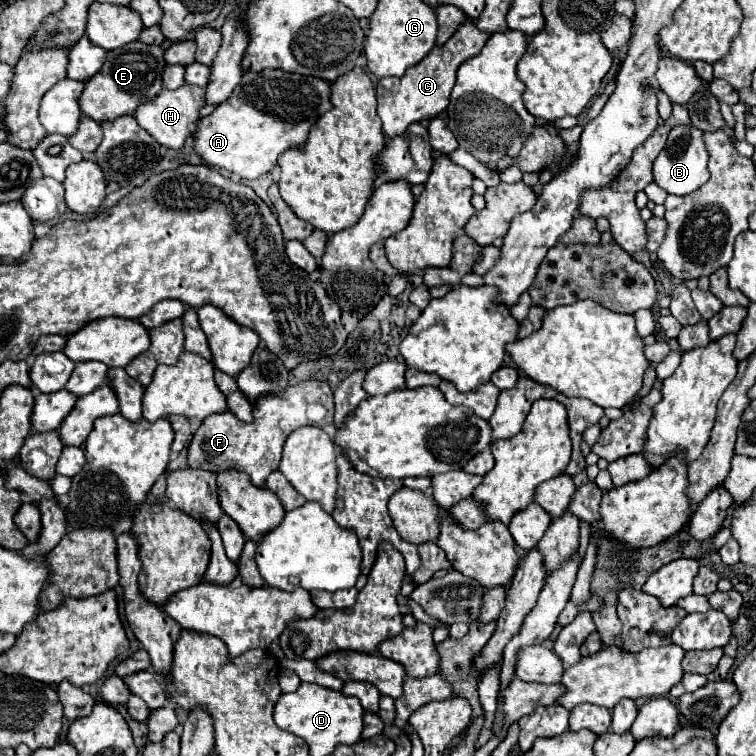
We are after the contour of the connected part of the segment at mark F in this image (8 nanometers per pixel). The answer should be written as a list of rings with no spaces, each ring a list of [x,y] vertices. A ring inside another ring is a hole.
[[[215,370],[215,382],[219,390],[227,396],[229,410],[221,414],[213,414],[203,420],[199,430],[193,434],[191,444],[187,446],[187,466],[207,472],[225,472],[225,470],[241,470],[249,474],[255,486],[265,486],[265,478],[279,468],[281,448],[287,436],[301,426],[329,426],[333,424],[333,392],[327,382],[309,380],[303,384],[295,384],[287,388],[281,396],[261,396],[253,404],[243,396],[237,388],[235,378],[229,378],[225,372]],[[253,408],[253,416],[251,416]],[[319,410],[319,412],[311,412]],[[251,422],[251,424],[245,424]]]

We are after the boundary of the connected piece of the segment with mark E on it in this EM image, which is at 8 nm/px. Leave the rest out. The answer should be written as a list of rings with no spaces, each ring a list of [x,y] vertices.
[[[139,40],[107,52],[107,62],[103,64],[101,72],[97,72],[85,84],[85,92],[79,98],[81,112],[99,124],[117,120],[125,114],[133,114],[141,104],[145,104],[163,90],[161,72],[167,66],[163,54],[165,50],[161,46],[143,44]]]

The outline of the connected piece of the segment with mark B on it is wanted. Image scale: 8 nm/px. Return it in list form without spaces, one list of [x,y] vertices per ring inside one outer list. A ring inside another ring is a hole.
[[[683,124],[683,126],[671,128],[667,144],[653,164],[653,176],[655,176],[655,182],[661,188],[665,188],[669,194],[685,196],[685,194],[691,194],[693,190],[701,188],[705,184],[705,180],[709,180],[707,162],[709,162],[709,152],[705,148],[703,132],[699,128],[693,128],[691,124]]]

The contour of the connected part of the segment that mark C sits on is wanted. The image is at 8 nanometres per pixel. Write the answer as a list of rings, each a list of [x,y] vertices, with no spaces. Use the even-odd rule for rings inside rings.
[[[469,20],[457,28],[457,32],[447,40],[447,44],[435,46],[433,52],[429,52],[429,56],[425,56],[425,60],[421,60],[421,64],[417,64],[415,68],[409,68],[405,72],[405,76],[381,78],[377,82],[375,90],[379,94],[377,96],[377,114],[383,122],[385,136],[387,138],[401,136],[401,132],[405,132],[405,128],[409,128],[409,124],[431,120],[433,116],[441,114],[449,104],[449,94],[455,86],[457,68],[471,56],[477,56],[481,52],[481,48],[485,46],[487,38],[489,38],[489,34],[477,30],[477,26]]]

